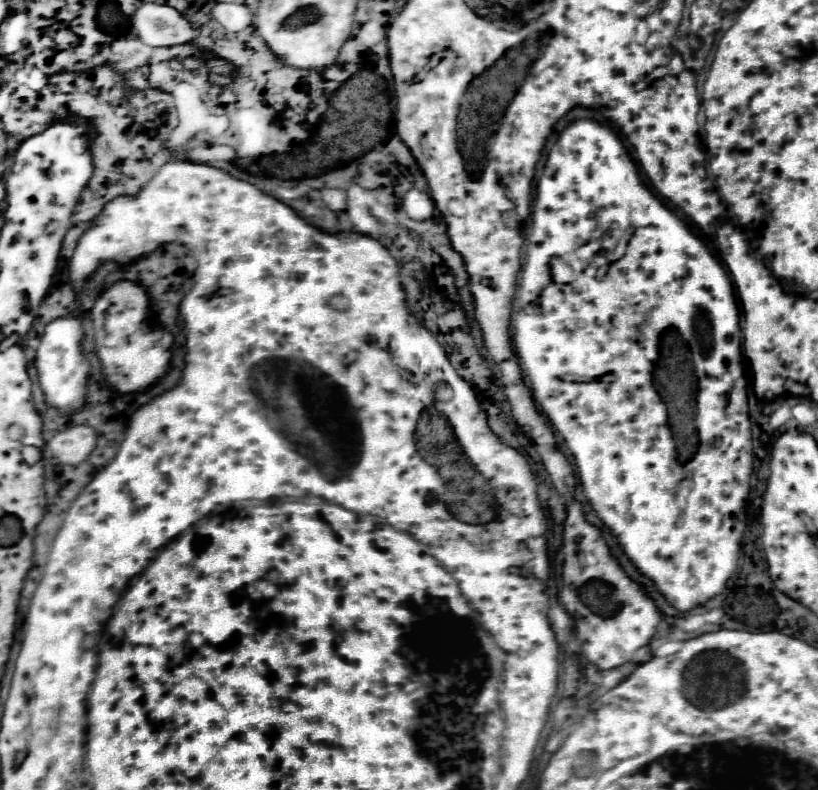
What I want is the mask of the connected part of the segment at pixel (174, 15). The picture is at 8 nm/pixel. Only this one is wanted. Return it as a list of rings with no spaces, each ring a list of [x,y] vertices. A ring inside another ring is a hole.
[[[143,3],[131,15],[131,31],[153,47],[185,45],[199,37],[199,29],[167,3]]]

